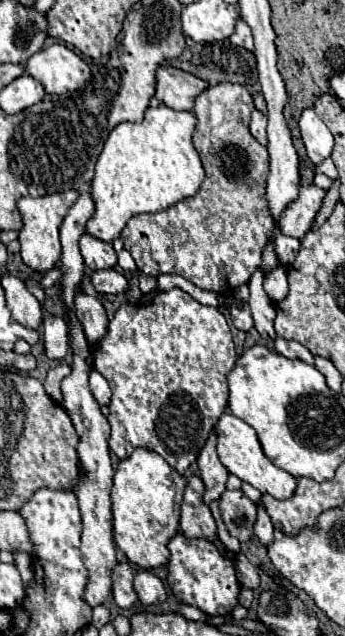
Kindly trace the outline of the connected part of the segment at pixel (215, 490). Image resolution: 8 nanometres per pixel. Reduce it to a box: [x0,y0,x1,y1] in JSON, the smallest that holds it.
[198,432,230,502]

